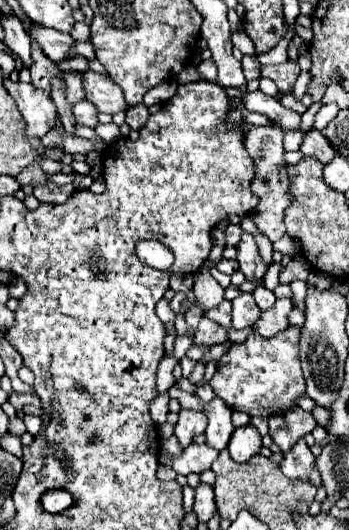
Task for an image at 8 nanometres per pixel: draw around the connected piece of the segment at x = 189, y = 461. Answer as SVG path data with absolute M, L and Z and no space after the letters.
M191 444L183 450L181 456L173 456L167 452L159 452L159 464L173 468L177 474L189 476L189 474L201 474L211 468L213 460L217 458L219 450L209 448L207 444Z

